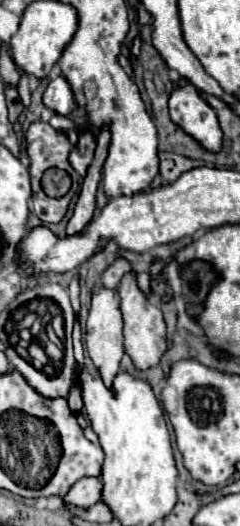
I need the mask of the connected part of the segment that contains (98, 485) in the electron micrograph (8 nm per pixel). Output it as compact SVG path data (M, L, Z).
M81 479L69 489L65 501L79 509L89 509L101 499L101 491L103 491L103 483L99 479Z

